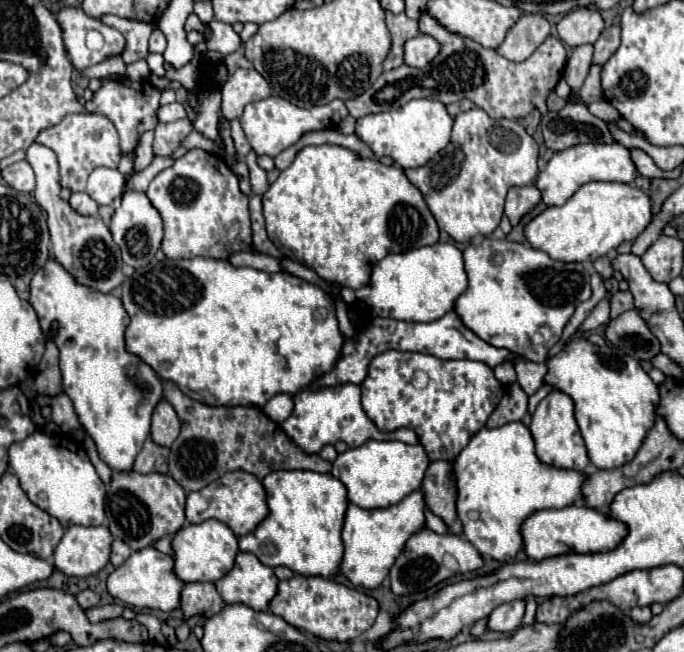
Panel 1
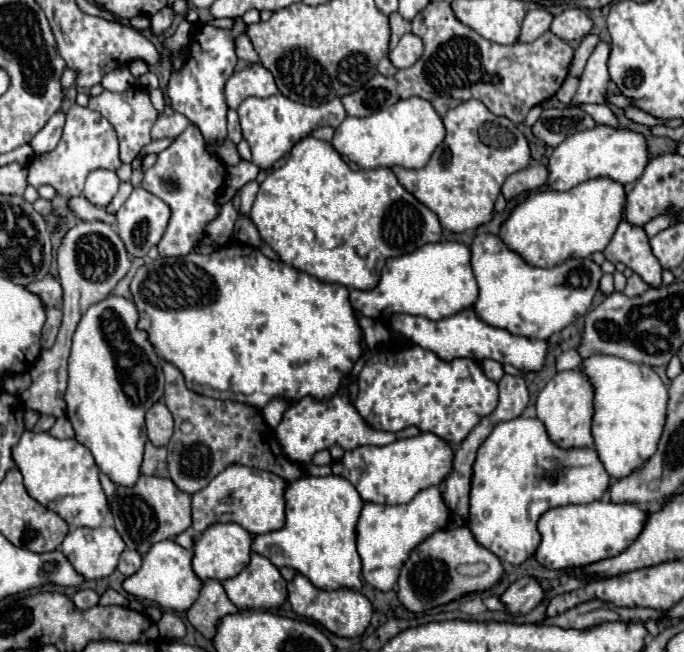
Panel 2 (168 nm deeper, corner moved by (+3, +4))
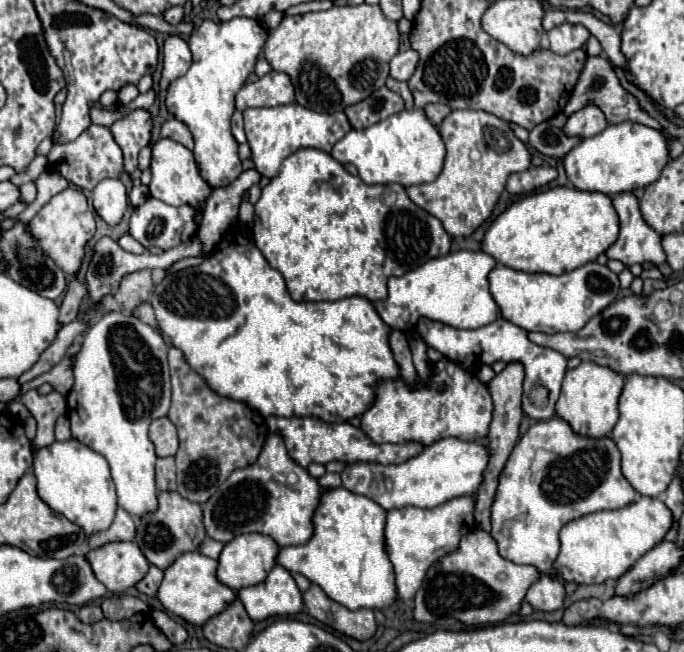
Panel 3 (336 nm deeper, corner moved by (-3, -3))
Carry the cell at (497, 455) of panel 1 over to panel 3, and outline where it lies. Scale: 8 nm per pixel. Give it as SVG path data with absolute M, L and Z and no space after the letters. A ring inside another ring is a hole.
M560 417L534 423L508 457L492 505L492 537L498 543L500 555L512 563L534 565L548 573L560 553L558 533L568 521L594 511L622 509L636 499L634 487L622 475L620 461L618 445L610 435L578 435ZM538 449L552 451L558 459L540 471L532 471Z

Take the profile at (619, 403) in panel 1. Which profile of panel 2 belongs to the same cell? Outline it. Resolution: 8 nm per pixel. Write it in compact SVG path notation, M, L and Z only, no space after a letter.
M592 354L582 360L580 372L594 388L594 450L612 480L618 476L628 476L654 454L666 418L668 388L650 366L634 364L618 356Z

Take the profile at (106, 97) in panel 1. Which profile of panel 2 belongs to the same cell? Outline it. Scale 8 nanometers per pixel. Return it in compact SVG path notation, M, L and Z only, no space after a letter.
M128 88L124 92L104 90L100 96L90 98L88 108L100 112L114 126L114 130L118 134L118 142L120 142L120 160L122 162L132 162L140 154L140 150L146 144L150 144L150 130L152 130L156 118L160 116L156 112L156 108L152 106L148 92L142 88Z

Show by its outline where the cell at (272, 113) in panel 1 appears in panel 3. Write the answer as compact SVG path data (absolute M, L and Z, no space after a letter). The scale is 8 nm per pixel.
M298 103L244 111L244 131L246 131L248 145L252 149L252 159L254 159L256 171L264 177L276 177L282 167L282 161L302 147L314 147L314 149L330 153L334 143L338 143L350 129L352 127L342 111L328 115L328 113L318 113L318 111L300 107Z

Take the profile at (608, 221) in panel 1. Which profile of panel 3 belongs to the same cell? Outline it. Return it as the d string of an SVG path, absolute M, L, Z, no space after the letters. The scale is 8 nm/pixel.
M564 185L546 189L540 193L526 195L512 203L504 213L500 213L482 239L482 251L492 255L500 265L506 265L516 271L526 273L550 273L550 275L562 275L566 271L572 271L576 267L582 267L584 263L596 261L600 253L604 253L618 235L618 219L616 211L612 211L612 201L604 193L588 193L580 191L576 187Z

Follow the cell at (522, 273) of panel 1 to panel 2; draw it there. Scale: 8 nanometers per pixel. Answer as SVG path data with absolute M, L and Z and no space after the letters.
M478 234L470 252L472 270L480 290L472 306L476 316L494 328L534 340L548 340L552 334L582 316L592 304L602 276L600 266L596 266L590 258L572 258L552 268L530 266L518 252L510 250L502 238L494 234Z

